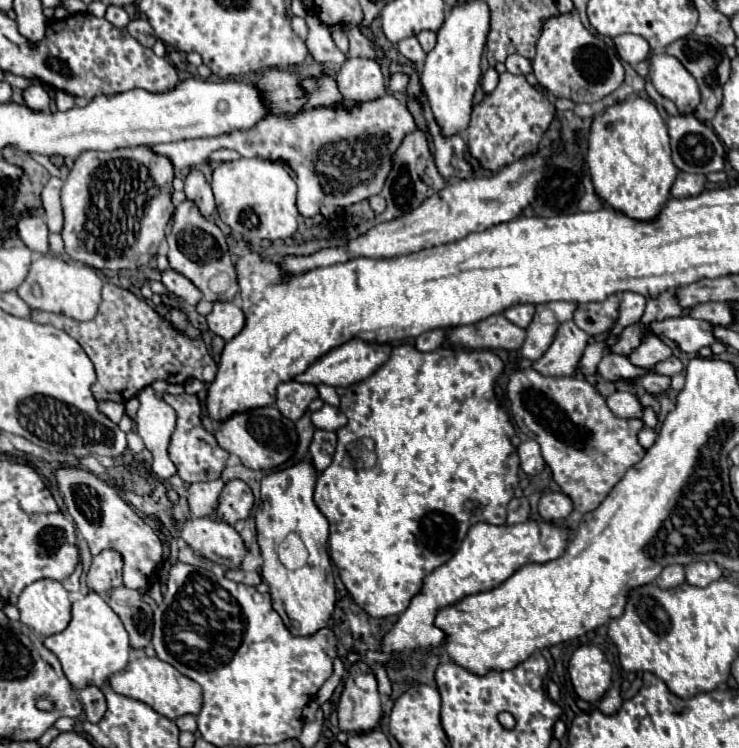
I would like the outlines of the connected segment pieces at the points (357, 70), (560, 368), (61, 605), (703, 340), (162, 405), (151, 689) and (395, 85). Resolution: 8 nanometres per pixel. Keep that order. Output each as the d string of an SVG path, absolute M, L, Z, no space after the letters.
M349 60L347 68L341 68L337 74L337 88L345 100L365 102L365 100L377 100L385 96L385 80L379 68L377 60Z
M569 320L559 326L557 338L539 360L521 359L519 367L533 368L543 376L553 376L553 378L573 376L579 368L587 342L589 342L589 336L583 330L579 330L573 320Z
M37 580L29 584L17 602L21 622L37 634L51 636L67 628L71 620L69 592L57 580Z
M689 316L653 322L651 330L655 334L665 334L677 346L681 346L683 352L691 352L691 354L695 354L703 346L711 346L711 344L719 342L713 336L713 324L709 324L705 320L695 320L695 318L689 318Z
M151 386L141 390L137 394L137 400L141 402L141 406L137 410L135 424L137 424L137 434L141 436L141 440L145 442L145 448L153 456L151 470L161 480L169 480L177 472L175 464L169 460L169 454L167 454L171 434L175 430L177 414L167 402L155 398L155 392Z
M141 656L137 660L129 662L125 670L121 670L109 678L109 686L117 694L123 694L127 698L133 698L133 700L139 700L139 702L151 706L155 712L159 712L161 716L165 716L169 720L177 720L183 714L197 716L201 712L201 706L203 706L201 686L197 682L193 682L191 678L183 676L171 664L159 660L157 656L155 658Z
M395 72L395 74L391 76L389 88L391 88L391 92L405 92L407 84L409 84L409 74L405 74L405 72Z

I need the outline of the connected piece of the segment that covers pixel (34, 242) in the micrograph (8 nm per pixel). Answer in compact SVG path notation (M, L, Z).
M21 216L17 222L19 238L27 244L29 250L47 254L49 252L49 242L47 242L47 224L41 216Z

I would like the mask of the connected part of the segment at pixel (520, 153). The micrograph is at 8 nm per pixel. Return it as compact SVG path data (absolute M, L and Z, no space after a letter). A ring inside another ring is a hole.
M503 72L499 76L497 88L479 104L473 104L471 122L467 126L467 150L469 154L491 172L533 154L555 116L555 106L531 84L525 76L513 76Z

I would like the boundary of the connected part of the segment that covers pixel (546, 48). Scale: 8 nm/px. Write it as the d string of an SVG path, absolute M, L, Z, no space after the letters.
M579 12L551 16L537 42L537 56L533 60L533 74L541 86L545 86L557 98L569 98L573 102L597 102L617 90L623 84L625 68L617 52L607 46L599 36L591 34L579 20Z

